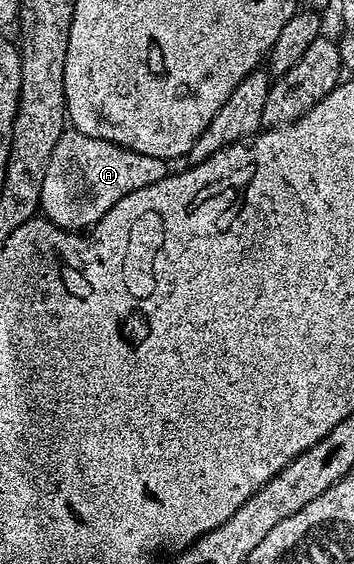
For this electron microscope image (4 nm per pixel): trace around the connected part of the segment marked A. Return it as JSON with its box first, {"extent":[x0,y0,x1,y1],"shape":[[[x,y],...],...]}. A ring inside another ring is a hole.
{"extent":[39,127,168,231],"shape":[[[67,127],[53,147],[49,167],[45,167],[45,183],[41,183],[39,207],[42,216],[59,229],[71,231],[71,221],[76,216],[90,227],[102,219],[105,211],[113,207],[113,203],[117,203],[133,191],[141,191],[141,187],[157,183],[162,177],[168,176],[168,173],[168,162],[153,155],[141,155],[141,151],[133,151],[124,145],[109,143],[105,139],[86,137],[76,129]],[[71,165],[83,180],[84,193],[80,195],[79,206],[76,209],[75,181],[71,178]]]}

